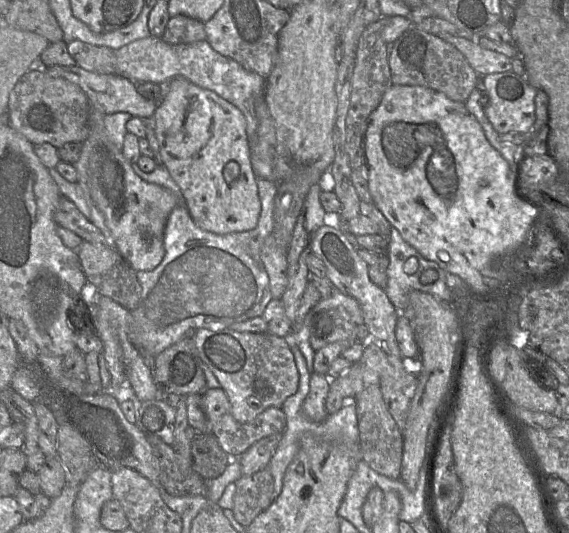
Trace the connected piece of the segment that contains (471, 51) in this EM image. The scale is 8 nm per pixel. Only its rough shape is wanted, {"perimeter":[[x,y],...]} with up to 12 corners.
{"perimeter":[[435,36],[456,47],[479,76],[512,70],[512,58],[477,39]]}

